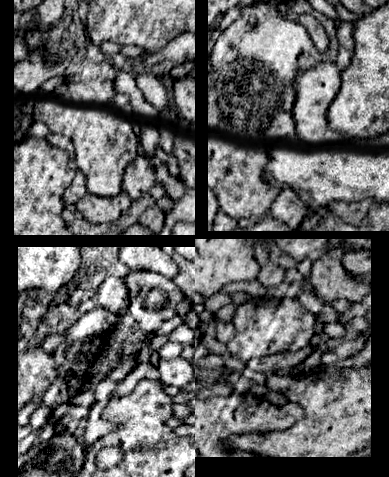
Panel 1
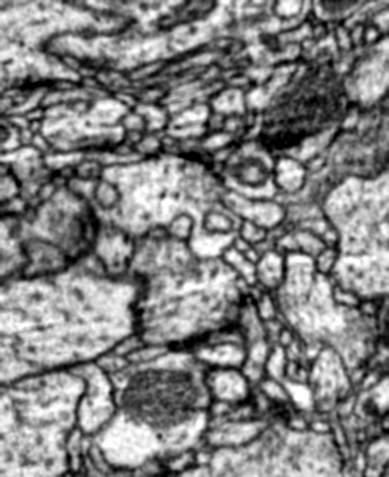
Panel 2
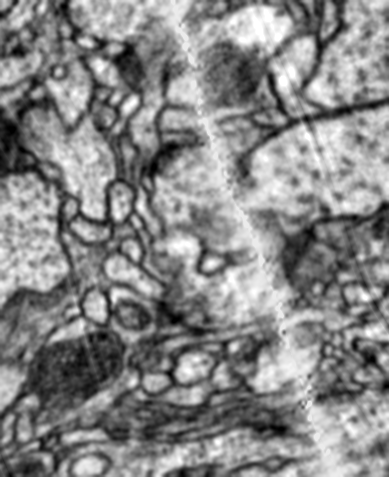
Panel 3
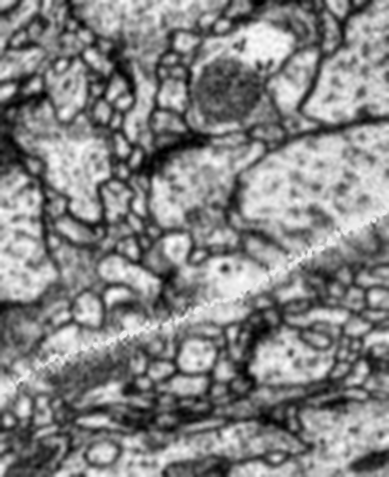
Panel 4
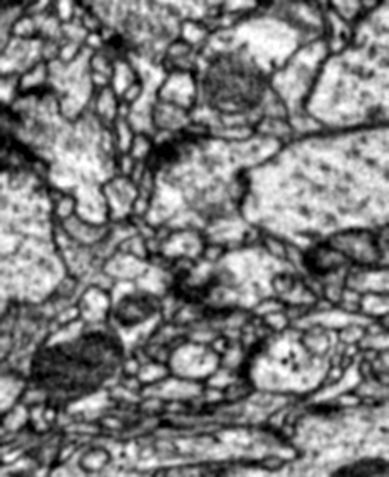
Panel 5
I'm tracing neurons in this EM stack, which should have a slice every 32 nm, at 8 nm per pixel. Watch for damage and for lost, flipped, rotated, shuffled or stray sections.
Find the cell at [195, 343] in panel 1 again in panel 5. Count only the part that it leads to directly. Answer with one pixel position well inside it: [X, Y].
[173, 389]

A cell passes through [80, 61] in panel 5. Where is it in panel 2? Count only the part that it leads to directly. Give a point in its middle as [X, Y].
[326, 375]

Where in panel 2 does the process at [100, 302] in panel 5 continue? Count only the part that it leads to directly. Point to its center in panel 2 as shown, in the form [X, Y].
[289, 176]

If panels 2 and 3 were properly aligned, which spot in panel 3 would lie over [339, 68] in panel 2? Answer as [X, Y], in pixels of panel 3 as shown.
[33, 400]

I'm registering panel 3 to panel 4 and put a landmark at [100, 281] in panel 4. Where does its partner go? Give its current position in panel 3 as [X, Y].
[107, 280]

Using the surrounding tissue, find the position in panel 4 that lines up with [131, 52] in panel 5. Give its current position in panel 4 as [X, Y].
[124, 64]

